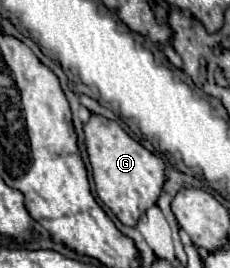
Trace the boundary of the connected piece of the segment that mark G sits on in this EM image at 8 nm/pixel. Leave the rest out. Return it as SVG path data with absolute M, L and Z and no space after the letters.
M90 114L90 120L84 124L84 142L98 198L118 216L122 224L136 226L142 212L154 206L162 192L166 168L162 158L154 156L150 150L130 138L120 124L112 124L112 120L98 114Z

